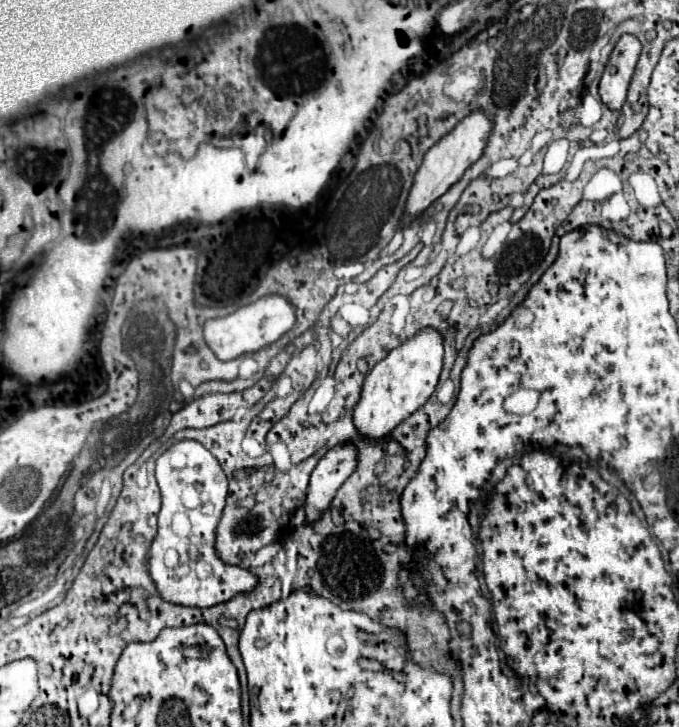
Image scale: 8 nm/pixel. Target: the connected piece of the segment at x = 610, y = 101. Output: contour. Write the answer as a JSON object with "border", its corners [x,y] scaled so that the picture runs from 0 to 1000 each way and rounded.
{"border":[[[926,47],[915,50],[909,63],[903,66],[888,107],[882,113],[885,138],[900,151],[912,151],[918,146],[941,74],[944,74],[944,58]]]}

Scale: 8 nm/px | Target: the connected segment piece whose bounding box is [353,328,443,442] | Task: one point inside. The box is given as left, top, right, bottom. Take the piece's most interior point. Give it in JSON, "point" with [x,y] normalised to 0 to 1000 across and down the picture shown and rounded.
{"point":[589,528]}

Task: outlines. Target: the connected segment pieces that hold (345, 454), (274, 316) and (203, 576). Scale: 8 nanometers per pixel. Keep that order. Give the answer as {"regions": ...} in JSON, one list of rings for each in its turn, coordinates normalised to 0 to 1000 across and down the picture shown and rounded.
{"regions":[[[[517,611],[493,613],[470,633],[470,638],[458,652],[452,680],[446,685],[446,699],[455,721],[467,718],[485,699],[499,669],[523,646],[523,635],[526,635],[526,622]]],[[[396,404],[364,421],[355,421],[343,432],[305,440],[299,457],[305,476],[320,487],[323,495],[343,495],[355,487],[378,484],[393,473],[402,473],[423,454],[429,454],[432,446],[434,446],[434,421],[414,404]]],[[[264,605],[231,630],[231,666],[237,674],[240,696],[234,704],[234,729],[219,757],[219,787],[231,803],[234,817],[255,831],[311,836],[346,823],[349,817],[376,812],[376,806],[381,806],[381,795],[376,790],[352,779],[334,779],[317,765],[317,724],[325,713],[325,702],[334,685],[334,657],[317,627],[287,605]]]]}

